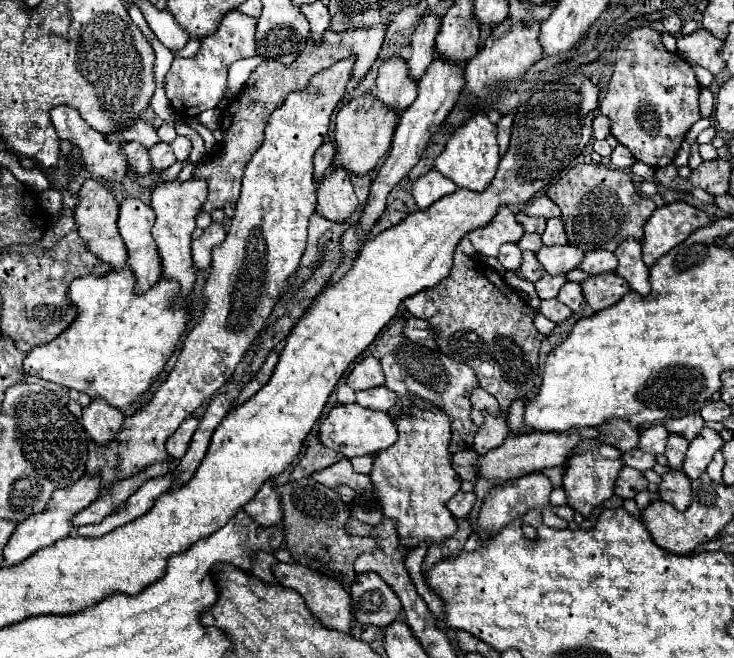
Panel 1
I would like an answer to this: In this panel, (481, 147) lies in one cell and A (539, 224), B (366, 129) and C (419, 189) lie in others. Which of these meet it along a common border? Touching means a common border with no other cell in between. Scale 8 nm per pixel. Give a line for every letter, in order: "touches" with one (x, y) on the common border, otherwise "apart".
A: apart
B: apart
C: touches (445, 176)

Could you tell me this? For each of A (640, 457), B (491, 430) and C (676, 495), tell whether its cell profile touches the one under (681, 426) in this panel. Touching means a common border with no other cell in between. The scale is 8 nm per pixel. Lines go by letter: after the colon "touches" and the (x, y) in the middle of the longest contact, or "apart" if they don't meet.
A: apart
B: apart
C: apart

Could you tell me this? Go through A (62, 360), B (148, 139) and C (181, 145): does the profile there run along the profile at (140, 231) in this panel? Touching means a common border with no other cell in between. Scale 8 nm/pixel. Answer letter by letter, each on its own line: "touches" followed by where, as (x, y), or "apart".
A: touches (135, 282)
B: apart
C: apart

